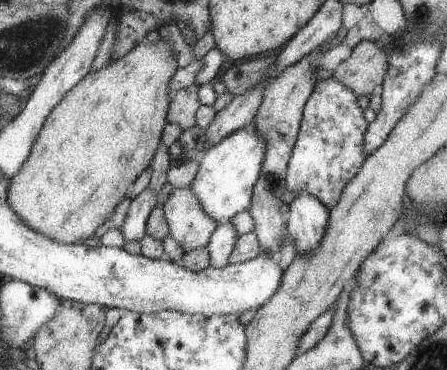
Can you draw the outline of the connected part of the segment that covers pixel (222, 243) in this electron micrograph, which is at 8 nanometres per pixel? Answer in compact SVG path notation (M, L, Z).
M230 221L219 223L219 226L212 232L207 245L210 258L210 266L223 268L229 263L229 257L239 238L237 229Z

